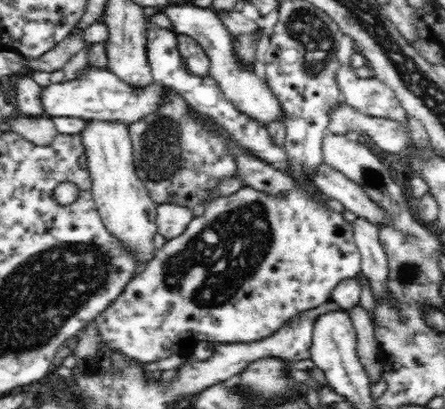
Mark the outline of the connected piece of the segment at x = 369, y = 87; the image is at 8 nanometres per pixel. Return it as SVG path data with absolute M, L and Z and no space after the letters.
M340 66L336 72L341 102L358 112L376 118L396 119L408 127L407 112L397 99L395 91L382 79L374 76L360 78L352 66Z

